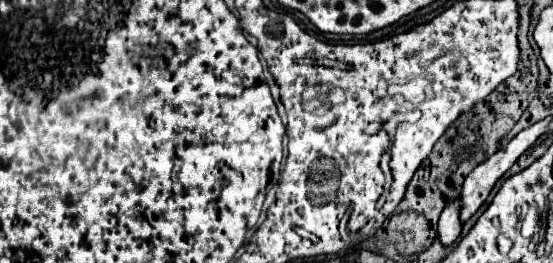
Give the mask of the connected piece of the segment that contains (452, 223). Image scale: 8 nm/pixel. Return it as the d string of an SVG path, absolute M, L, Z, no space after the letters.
M460 197L452 199L452 201L444 207L444 211L442 211L440 219L438 219L438 237L440 237L442 245L452 245L452 243L458 239L460 231L462 231L460 207L462 207Z

